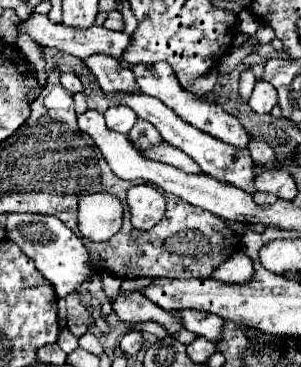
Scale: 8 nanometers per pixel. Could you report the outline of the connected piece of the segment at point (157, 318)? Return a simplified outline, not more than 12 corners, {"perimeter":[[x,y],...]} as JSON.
{"perimeter":[[140,292],[116,294],[112,312],[122,322],[158,322],[182,344],[196,334]]}

